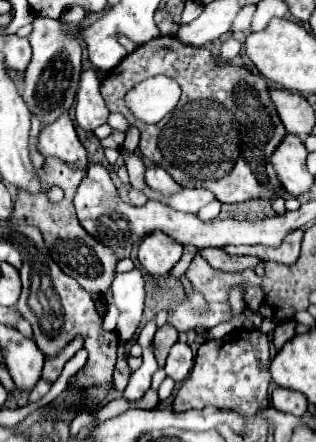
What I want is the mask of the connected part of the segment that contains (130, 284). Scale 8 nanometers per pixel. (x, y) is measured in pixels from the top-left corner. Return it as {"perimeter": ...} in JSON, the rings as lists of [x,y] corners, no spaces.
{"perimeter":[[[133,269],[127,273],[117,273],[111,285],[109,305],[115,305],[119,309],[115,331],[121,343],[127,343],[133,337],[135,329],[139,327],[143,301],[145,301],[145,281],[141,271]]]}

